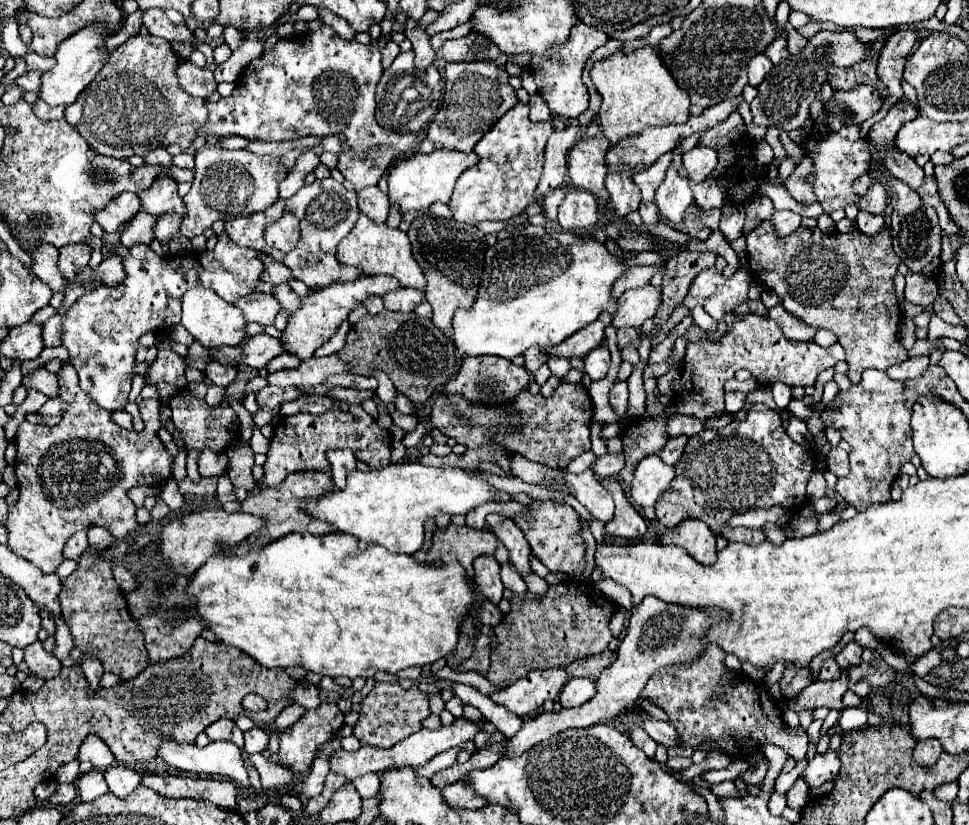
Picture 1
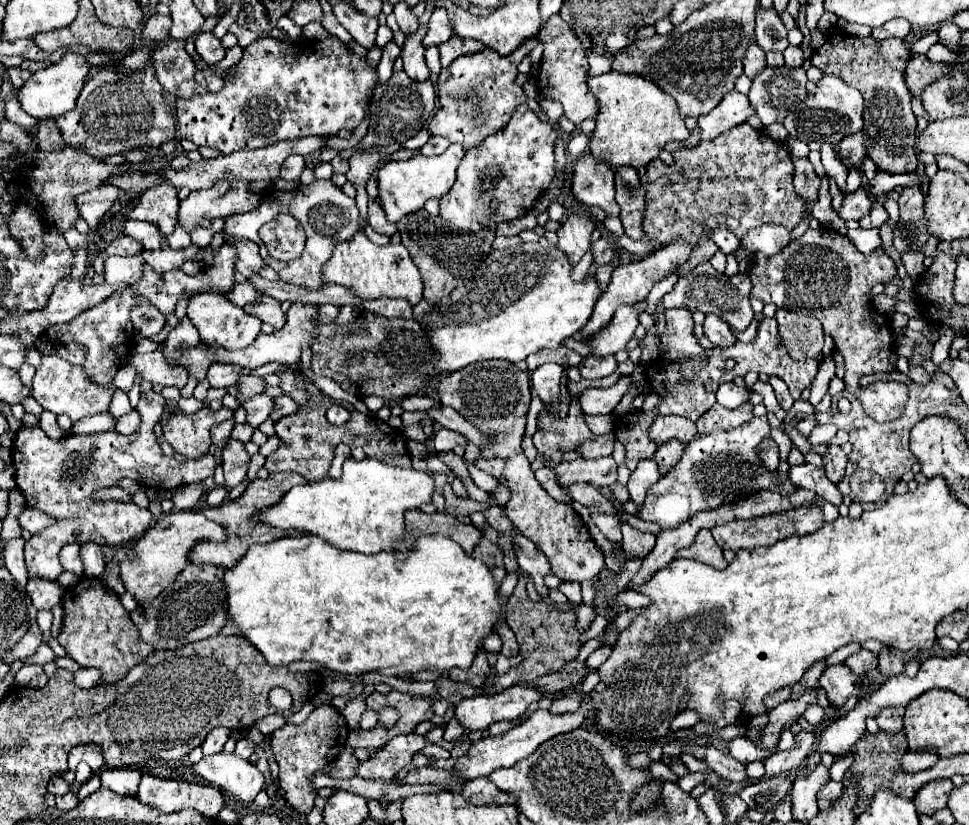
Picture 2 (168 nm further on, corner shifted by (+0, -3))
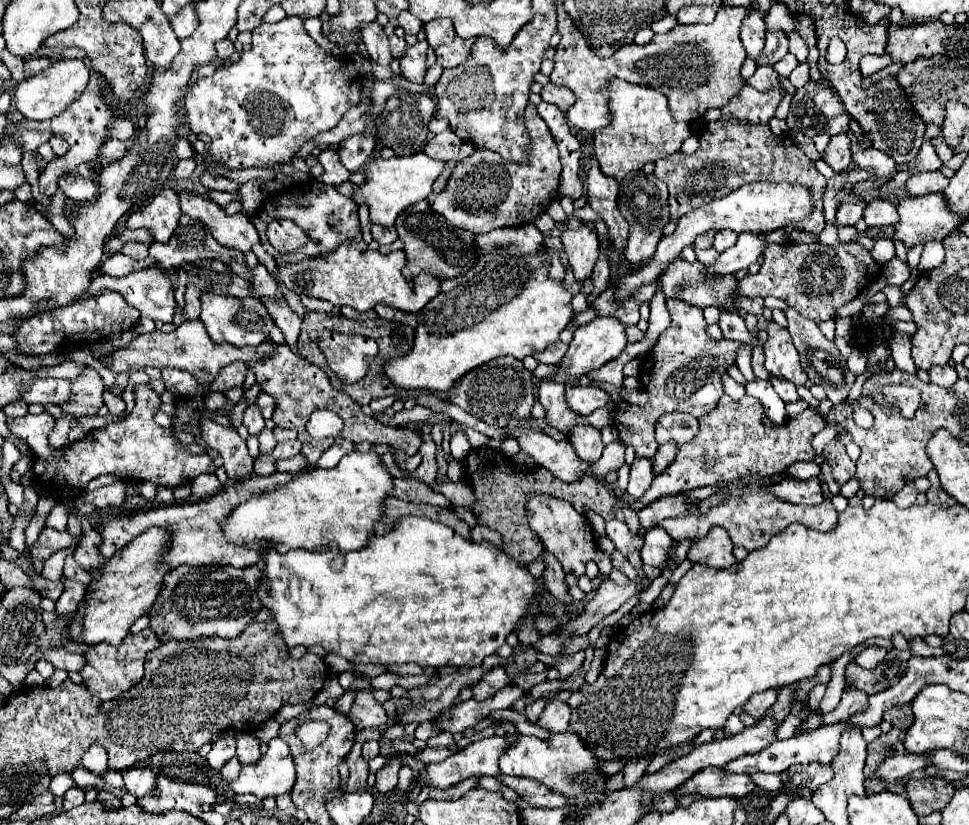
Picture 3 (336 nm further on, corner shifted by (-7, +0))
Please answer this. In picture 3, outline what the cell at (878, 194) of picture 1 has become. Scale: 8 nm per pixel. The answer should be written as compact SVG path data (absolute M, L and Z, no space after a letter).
M842 203L838 207L838 213L836 213L836 225L838 227L844 227L844 225L856 225L860 219L862 219L862 213L864 213L864 203Z

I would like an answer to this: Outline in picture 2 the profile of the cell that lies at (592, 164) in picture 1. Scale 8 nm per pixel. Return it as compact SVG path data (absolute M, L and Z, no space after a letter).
M585 152L573 166L571 192L585 206L599 206L607 216L619 216L613 174L615 172L605 162L597 162L591 152Z

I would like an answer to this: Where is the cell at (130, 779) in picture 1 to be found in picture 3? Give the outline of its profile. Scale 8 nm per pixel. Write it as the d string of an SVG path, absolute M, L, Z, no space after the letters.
M128 769L122 775L124 775L124 785L128 793L136 797L144 797L152 793L156 787L156 773L152 769Z

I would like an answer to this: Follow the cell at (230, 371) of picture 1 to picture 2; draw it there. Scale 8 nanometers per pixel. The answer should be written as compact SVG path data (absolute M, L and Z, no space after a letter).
M211 364L207 370L207 380L213 388L229 388L241 378L241 368L231 364Z

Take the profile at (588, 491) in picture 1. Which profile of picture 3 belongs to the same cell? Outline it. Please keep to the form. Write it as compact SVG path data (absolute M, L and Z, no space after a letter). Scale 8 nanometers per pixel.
M616 519L606 521L606 535L612 539L612 543L616 545L616 549L622 555L630 555L632 551L640 551L642 549L642 537L632 535L630 529L626 527L626 523L620 523Z

